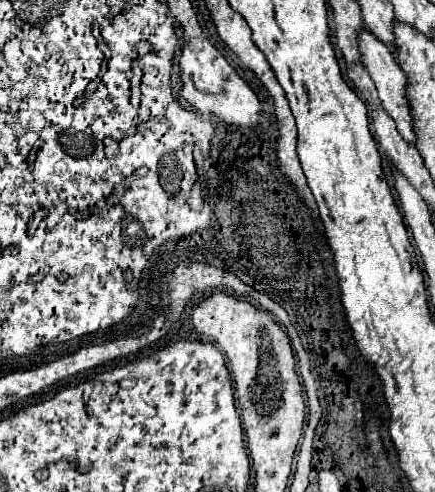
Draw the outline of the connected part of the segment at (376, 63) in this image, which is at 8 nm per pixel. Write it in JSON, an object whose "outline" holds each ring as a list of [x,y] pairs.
{"outline":[[[367,28],[361,32],[359,36],[359,50],[361,50],[361,60],[363,60],[363,66],[369,70],[369,76],[373,78],[375,86],[377,86],[377,92],[379,92],[379,98],[381,98],[381,104],[385,106],[385,110],[389,112],[389,116],[395,120],[397,124],[397,130],[399,134],[409,142],[409,144],[415,144],[417,142],[417,134],[413,130],[413,116],[411,116],[411,104],[409,104],[409,98],[407,98],[407,78],[405,78],[405,72],[397,66],[397,60],[395,56],[391,54],[391,50],[379,42]]]}

